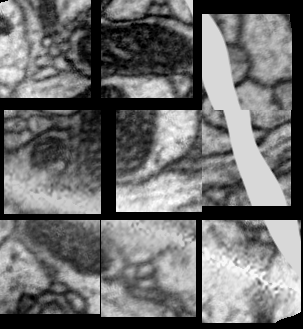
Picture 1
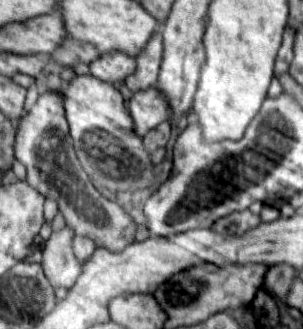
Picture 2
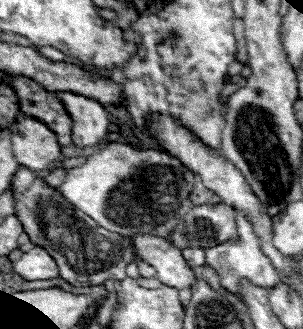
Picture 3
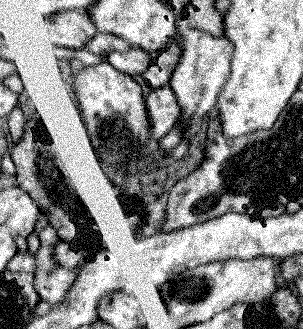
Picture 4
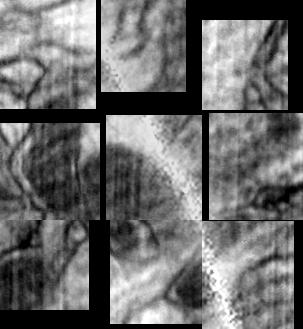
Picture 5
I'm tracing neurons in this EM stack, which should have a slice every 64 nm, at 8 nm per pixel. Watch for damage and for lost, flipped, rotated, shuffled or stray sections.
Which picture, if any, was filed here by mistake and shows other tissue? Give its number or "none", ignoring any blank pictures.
none

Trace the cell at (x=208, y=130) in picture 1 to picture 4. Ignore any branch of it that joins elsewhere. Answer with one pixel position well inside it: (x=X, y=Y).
(x=162, y=105)

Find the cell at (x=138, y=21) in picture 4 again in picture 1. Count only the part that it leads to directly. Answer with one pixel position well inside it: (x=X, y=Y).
(x=276, y=59)

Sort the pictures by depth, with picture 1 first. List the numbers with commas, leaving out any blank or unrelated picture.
1, 3, 5, 2, 4

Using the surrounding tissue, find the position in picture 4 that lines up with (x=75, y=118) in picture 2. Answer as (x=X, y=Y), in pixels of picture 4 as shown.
(x=94, y=110)

